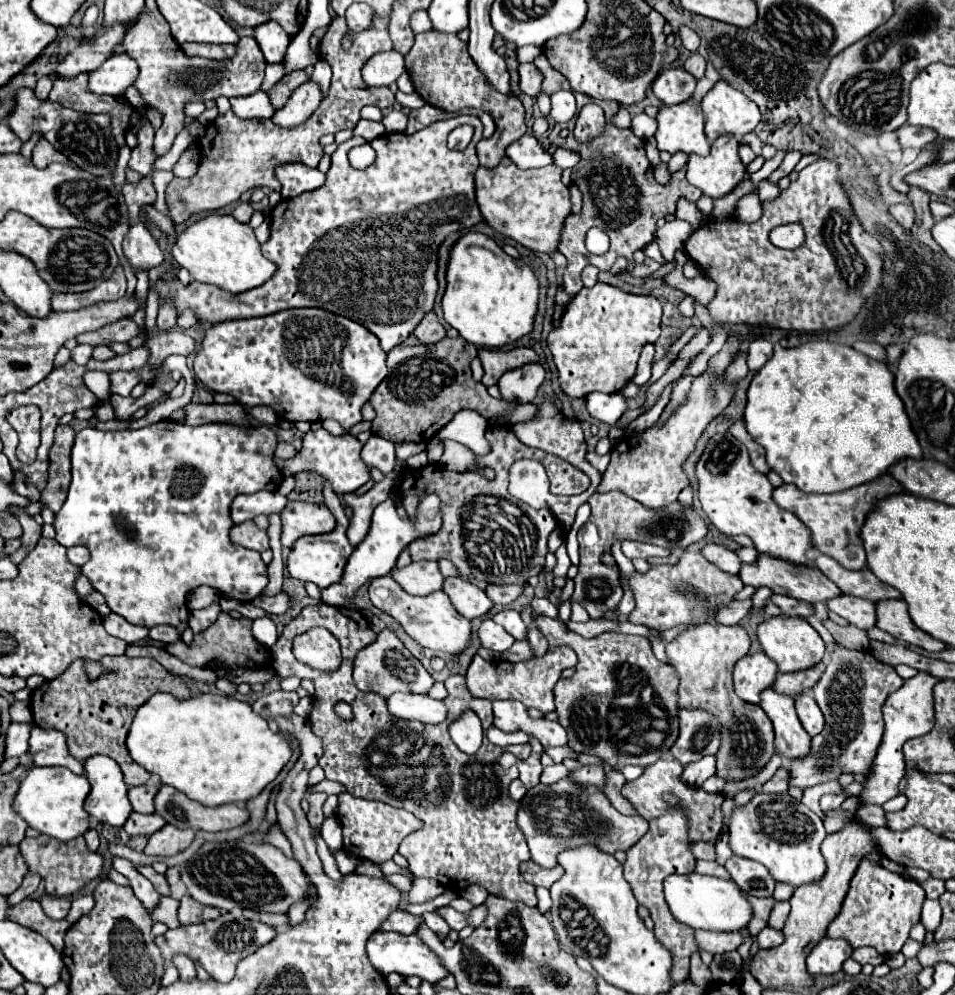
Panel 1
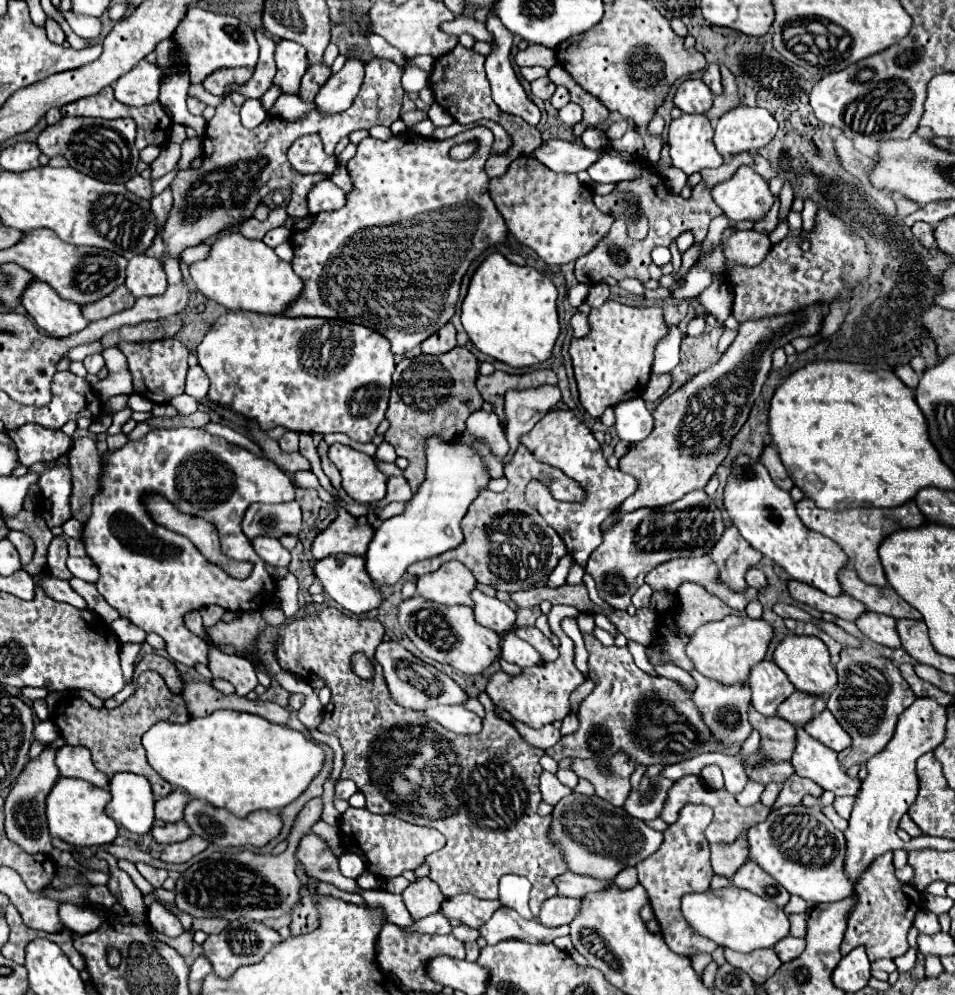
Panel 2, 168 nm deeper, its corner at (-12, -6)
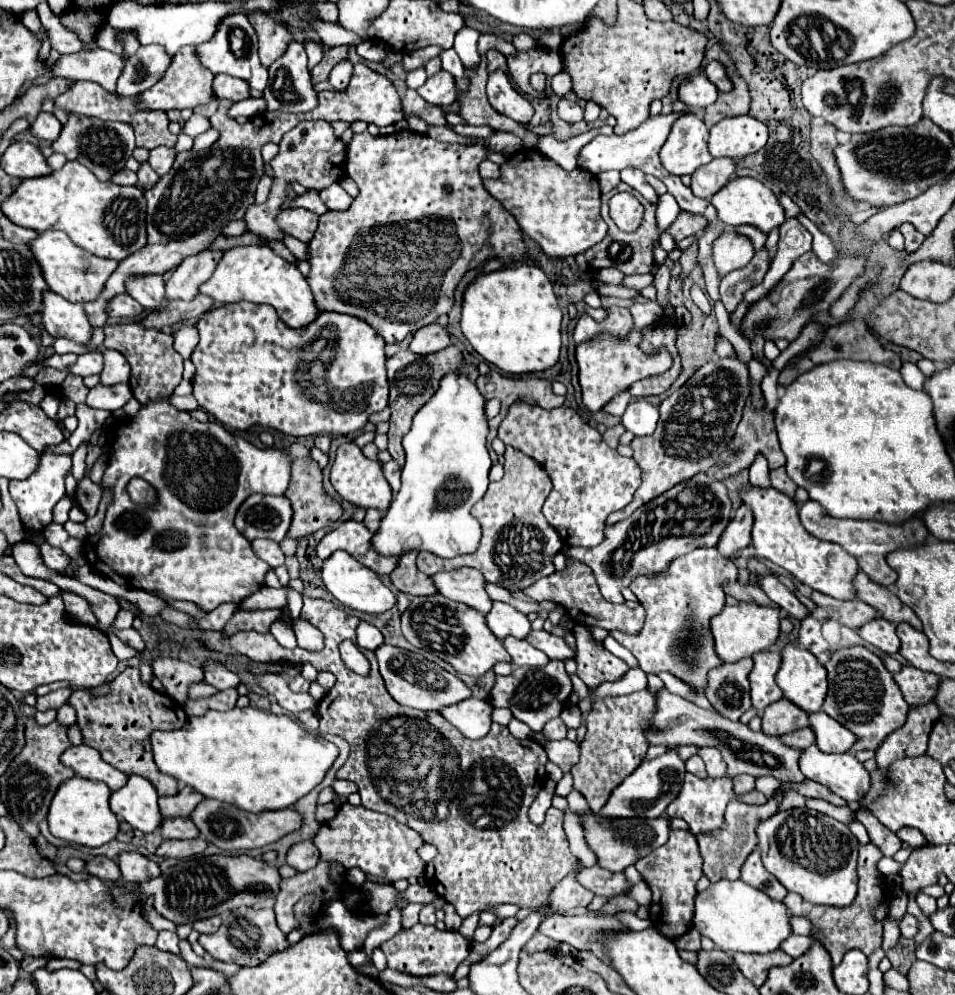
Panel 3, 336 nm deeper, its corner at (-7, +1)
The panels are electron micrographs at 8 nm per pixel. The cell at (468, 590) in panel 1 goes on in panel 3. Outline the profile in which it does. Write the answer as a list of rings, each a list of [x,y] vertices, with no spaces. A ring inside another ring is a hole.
[[[493,602],[493,608],[485,618],[487,618],[487,626],[499,640],[507,636],[525,640],[527,634],[531,632],[531,622],[527,620],[527,616],[503,602]]]

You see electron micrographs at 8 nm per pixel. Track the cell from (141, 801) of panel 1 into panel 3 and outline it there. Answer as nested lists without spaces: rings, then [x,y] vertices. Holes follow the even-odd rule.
[[[185,786],[179,794],[175,796],[163,796],[159,798],[159,808],[163,818],[171,818],[171,816],[189,816],[199,802],[203,802],[205,796],[199,794],[197,790],[193,790],[191,786]]]

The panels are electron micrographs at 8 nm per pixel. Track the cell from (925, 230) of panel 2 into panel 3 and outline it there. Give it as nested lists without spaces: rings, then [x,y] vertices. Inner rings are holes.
[[[903,224],[903,226],[899,228],[899,232],[901,232],[903,238],[905,238],[905,252],[915,252],[915,250],[921,246],[921,242],[925,240],[923,234],[919,234],[913,226],[907,226],[907,224]]]

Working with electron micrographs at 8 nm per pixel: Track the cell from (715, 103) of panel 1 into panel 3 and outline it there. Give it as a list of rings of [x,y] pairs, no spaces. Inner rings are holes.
[[[751,116],[725,118],[711,128],[709,152],[713,158],[745,158],[761,150],[767,136],[767,126]]]

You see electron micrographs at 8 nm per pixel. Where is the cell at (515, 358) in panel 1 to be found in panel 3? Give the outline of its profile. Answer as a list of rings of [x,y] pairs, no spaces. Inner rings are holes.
[[[491,370],[487,376],[479,376],[477,388],[485,400],[491,400],[491,398],[501,400],[501,412],[493,420],[489,420],[487,446],[493,462],[497,462],[497,454],[491,450],[491,440],[497,436],[497,426],[505,418],[511,404],[519,400],[527,404],[537,404],[545,410],[553,410],[563,404],[563,398],[551,392],[551,382],[539,380],[539,378],[507,378],[507,376],[501,376],[497,370]]]

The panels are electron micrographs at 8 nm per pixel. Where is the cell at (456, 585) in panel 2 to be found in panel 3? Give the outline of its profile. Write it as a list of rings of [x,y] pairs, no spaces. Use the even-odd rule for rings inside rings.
[[[459,568],[451,572],[439,572],[433,576],[439,594],[461,602],[481,614],[491,610],[491,598],[485,592],[485,578],[475,568]]]

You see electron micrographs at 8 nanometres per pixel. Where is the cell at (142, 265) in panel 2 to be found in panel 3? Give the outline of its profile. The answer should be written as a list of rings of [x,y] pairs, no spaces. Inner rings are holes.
[[[151,276],[151,278],[131,278],[127,282],[127,294],[135,298],[141,306],[145,306],[147,312],[159,310],[165,302],[165,282],[163,276]]]

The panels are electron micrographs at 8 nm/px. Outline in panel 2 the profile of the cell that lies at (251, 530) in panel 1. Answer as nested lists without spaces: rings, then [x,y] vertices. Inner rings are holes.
[[[256,537],[252,539],[252,545],[254,545],[254,551],[268,563],[268,565],[274,565],[274,567],[286,567],[290,563],[290,551],[284,549],[280,545],[278,539],[272,539],[272,537]]]

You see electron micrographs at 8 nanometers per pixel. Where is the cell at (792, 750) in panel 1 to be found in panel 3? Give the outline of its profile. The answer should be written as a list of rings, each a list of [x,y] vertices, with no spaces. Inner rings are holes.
[[[809,746],[807,750],[803,750],[799,766],[809,780],[827,786],[833,794],[841,796],[845,802],[859,802],[871,788],[869,772],[853,754],[823,754],[817,746]]]

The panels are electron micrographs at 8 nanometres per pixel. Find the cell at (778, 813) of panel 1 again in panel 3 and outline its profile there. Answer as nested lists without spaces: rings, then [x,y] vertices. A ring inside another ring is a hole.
[[[793,808],[785,812],[777,812],[769,820],[757,826],[759,850],[763,858],[763,866],[789,890],[803,896],[809,904],[825,904],[835,908],[849,906],[857,896],[857,848],[859,842],[851,834],[849,826],[807,808]]]

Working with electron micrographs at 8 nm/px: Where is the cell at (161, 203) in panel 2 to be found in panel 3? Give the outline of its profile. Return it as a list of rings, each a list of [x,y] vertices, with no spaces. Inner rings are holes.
[[[153,148],[151,150],[151,154],[149,154],[149,164],[151,164],[151,168],[159,174],[159,176],[165,176],[169,170],[171,170],[171,166],[173,166],[173,160],[175,160],[175,156],[177,156],[177,150],[175,148]]]

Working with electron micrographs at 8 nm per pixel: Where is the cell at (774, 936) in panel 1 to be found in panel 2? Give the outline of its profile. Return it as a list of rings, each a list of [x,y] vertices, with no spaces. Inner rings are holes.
[[[784,937],[784,939],[780,939],[776,945],[774,945],[774,951],[776,951],[776,955],[780,957],[780,961],[782,963],[786,963],[786,961],[792,961],[792,959],[796,959],[802,951],[804,951],[804,947],[806,947],[806,941],[804,939],[796,939],[796,937]]]

